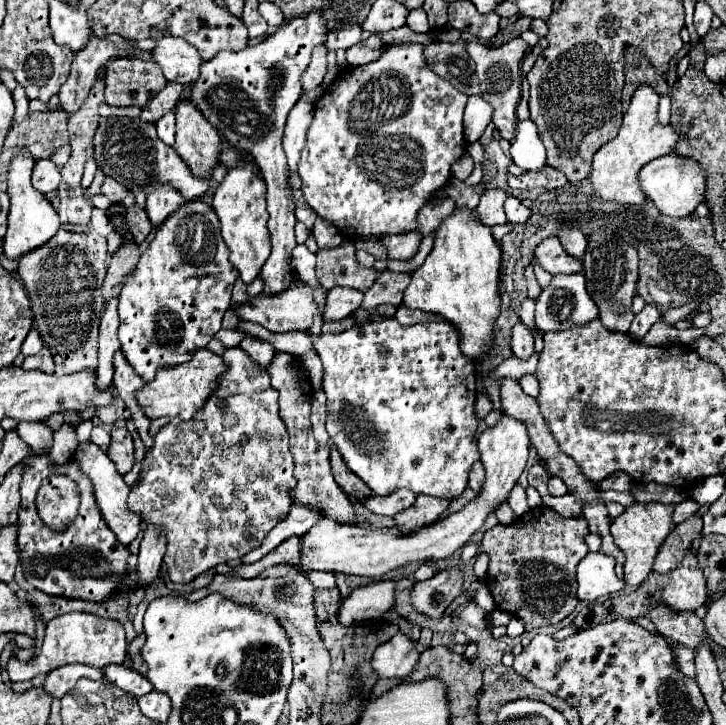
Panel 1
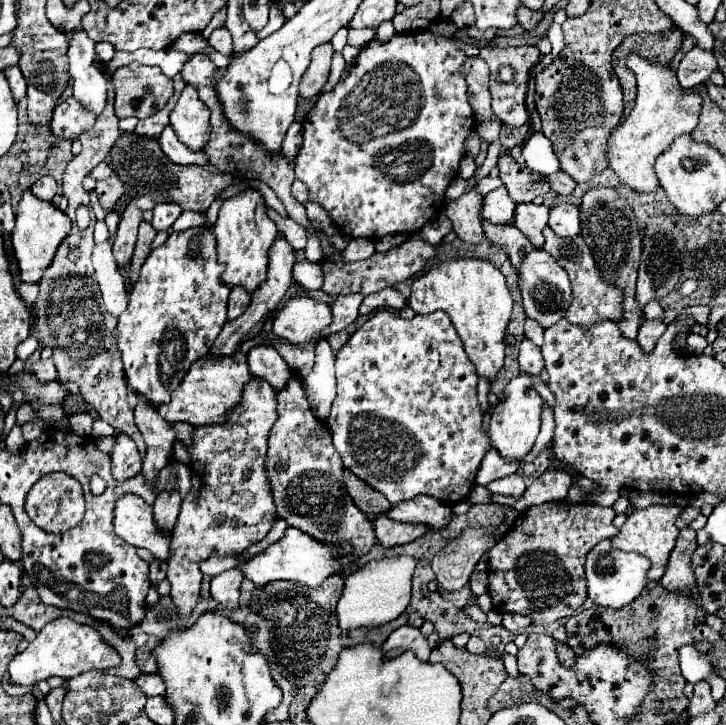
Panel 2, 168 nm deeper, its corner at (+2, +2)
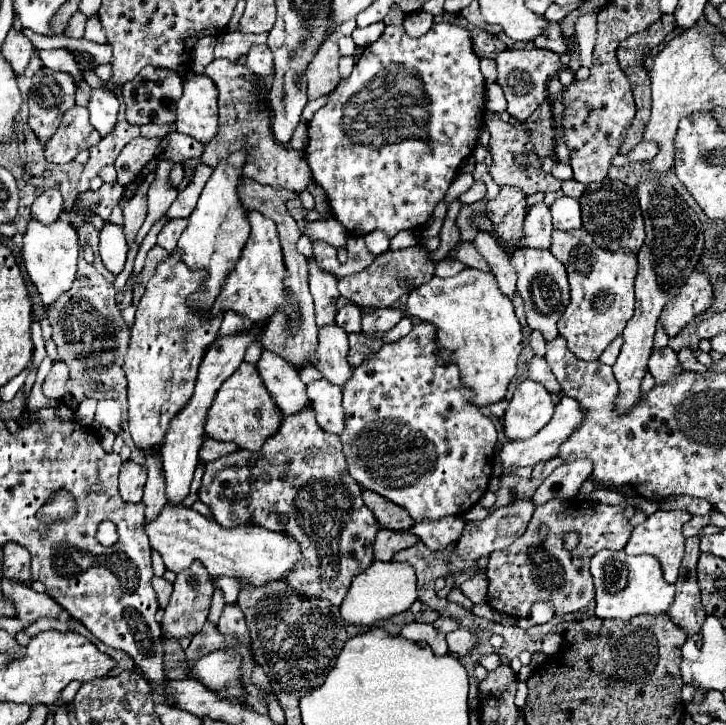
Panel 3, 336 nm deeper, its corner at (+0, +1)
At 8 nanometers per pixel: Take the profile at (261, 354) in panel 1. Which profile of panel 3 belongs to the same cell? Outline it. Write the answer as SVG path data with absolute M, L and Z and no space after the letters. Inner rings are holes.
M263 351L257 369L267 391L273 395L275 403L285 415L295 415L297 411L311 409L305 385L299 379L297 369L285 363L285 359L273 355L271 351Z

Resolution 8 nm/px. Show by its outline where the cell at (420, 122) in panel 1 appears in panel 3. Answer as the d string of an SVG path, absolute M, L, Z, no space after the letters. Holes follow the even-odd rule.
M433 23L433 27L419 39L413 39L405 33L405 29L399 27L385 27L383 35L367 45L359 57L359 61L353 67L353 73L343 79L337 89L327 97L327 103L313 115L309 123L309 145L305 149L307 163L313 171L313 179L323 187L327 193L333 217L345 225L349 235L353 237L363 237L371 231L383 231L389 237L395 237L401 229L421 229L433 215L435 205L445 197L449 185L453 183L461 163L473 153L477 145L477 135L483 127L483 115L485 115L485 79L479 69L479 57L473 51L471 43L471 33L469 29L461 25L451 25L451 23Z

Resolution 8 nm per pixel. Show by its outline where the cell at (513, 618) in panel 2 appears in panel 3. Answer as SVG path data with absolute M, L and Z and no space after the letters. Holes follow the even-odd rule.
M539 601L539 603L535 603L535 605L531 607L531 611L529 611L527 617L517 619L517 625L519 625L521 629L529 629L529 627L533 627L533 625L541 625L541 623L551 621L553 615L555 615L555 607L553 607L551 603Z

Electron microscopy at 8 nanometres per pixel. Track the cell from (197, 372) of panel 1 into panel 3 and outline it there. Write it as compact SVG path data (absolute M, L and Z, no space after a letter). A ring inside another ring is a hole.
M243 361L241 367L217 391L213 407L209 409L205 433L215 441L231 441L239 445L239 449L259 451L265 439L277 433L277 427L281 427L281 419L283 415L277 403L273 403L273 397L269 395L269 391L265 391L265 385L261 383L257 367Z

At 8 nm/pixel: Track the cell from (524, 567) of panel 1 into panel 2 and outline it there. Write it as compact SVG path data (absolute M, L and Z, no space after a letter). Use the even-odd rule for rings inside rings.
M545 502L531 506L517 516L511 530L489 550L487 574L489 574L489 596L493 598L493 610L499 614L517 612L533 620L533 624L547 626L561 618L571 616L587 598L585 586L585 556L593 546L605 538L613 538L617 528L611 524L615 518L613 508L587 506L587 504L567 504L567 502Z

